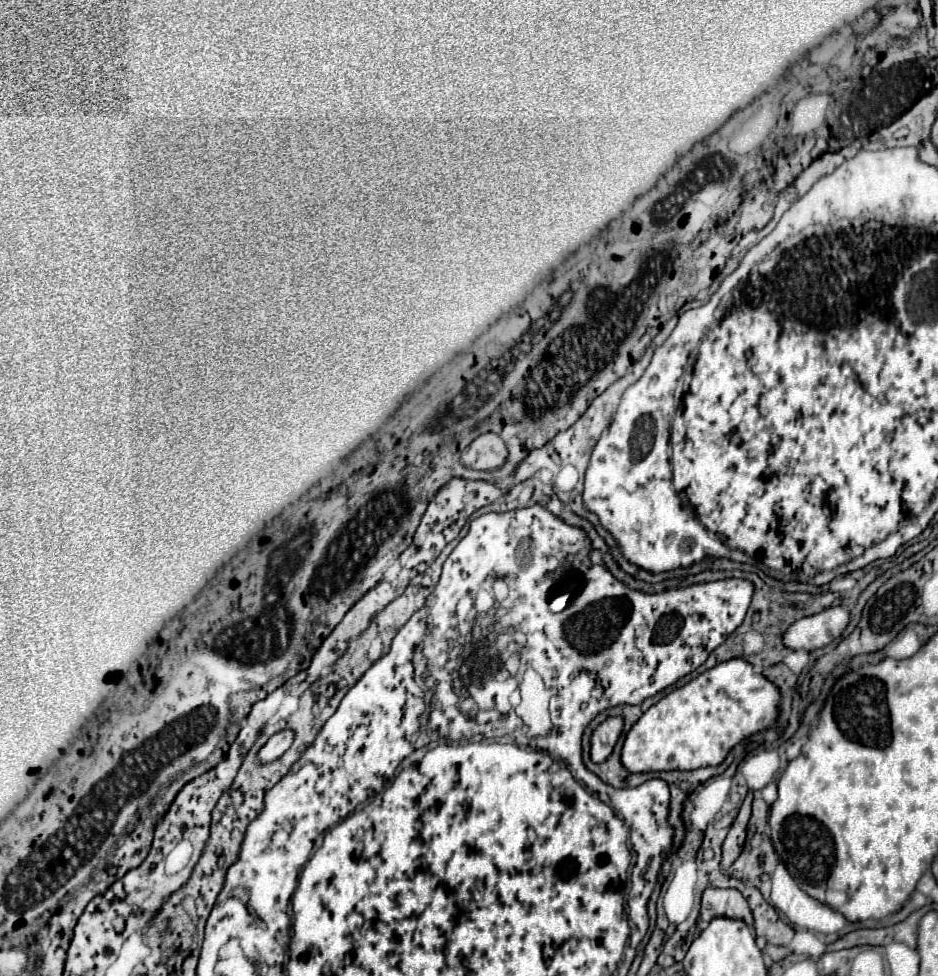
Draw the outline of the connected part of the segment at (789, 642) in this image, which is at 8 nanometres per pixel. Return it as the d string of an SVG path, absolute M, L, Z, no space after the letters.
M829 607L817 615L795 621L787 629L783 643L789 649L815 651L835 641L845 631L847 625L849 625L849 611L845 607Z

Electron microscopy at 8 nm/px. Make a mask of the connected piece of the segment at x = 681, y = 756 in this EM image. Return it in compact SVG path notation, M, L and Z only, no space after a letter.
M729 659L713 669L701 673L691 679L687 685L671 691L659 703L655 703L643 717L631 727L625 737L621 761L631 773L647 773L647 771L691 771L699 767L715 767L721 765L727 753L741 743L745 737L769 729L775 725L779 717L779 689L765 675L755 673L753 665L745 659Z

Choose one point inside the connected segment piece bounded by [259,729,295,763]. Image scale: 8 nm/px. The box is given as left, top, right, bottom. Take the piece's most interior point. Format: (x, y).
(278, 744)

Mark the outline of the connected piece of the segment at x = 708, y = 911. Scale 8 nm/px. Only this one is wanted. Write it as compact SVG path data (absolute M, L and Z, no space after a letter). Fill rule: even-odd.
M707 889L701 903L701 927L707 927L711 919L715 917L729 917L729 919L741 919L749 927L753 927L751 909L747 907L747 901L739 891L735 889Z

